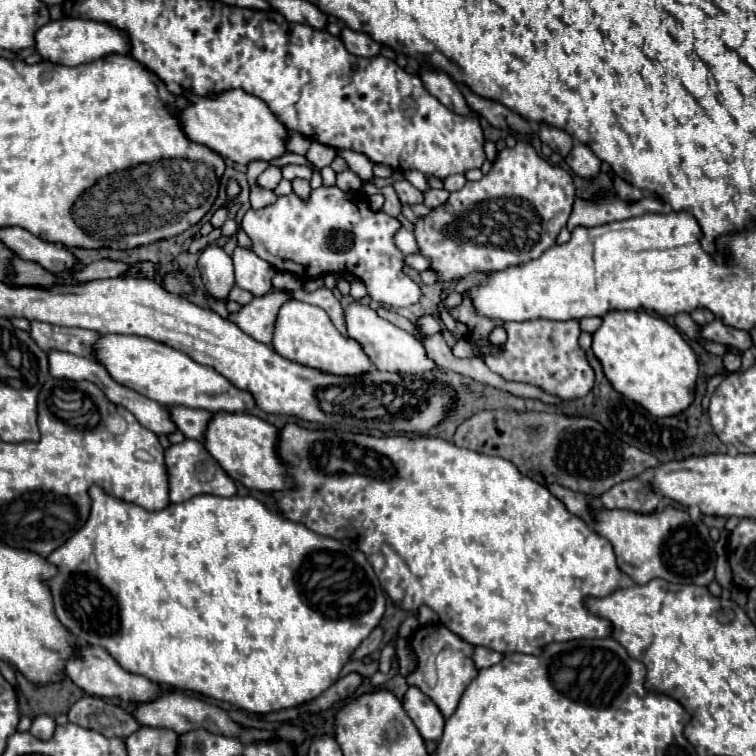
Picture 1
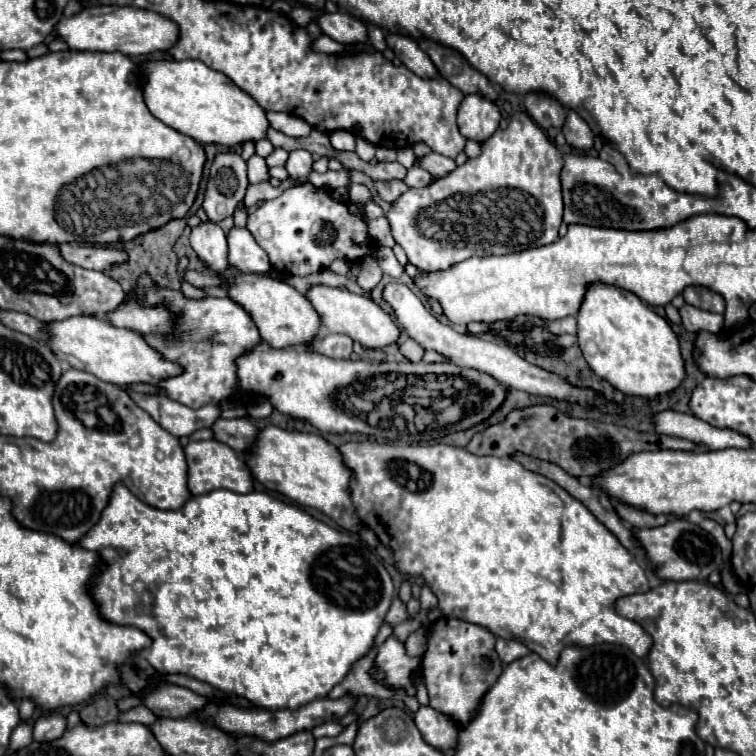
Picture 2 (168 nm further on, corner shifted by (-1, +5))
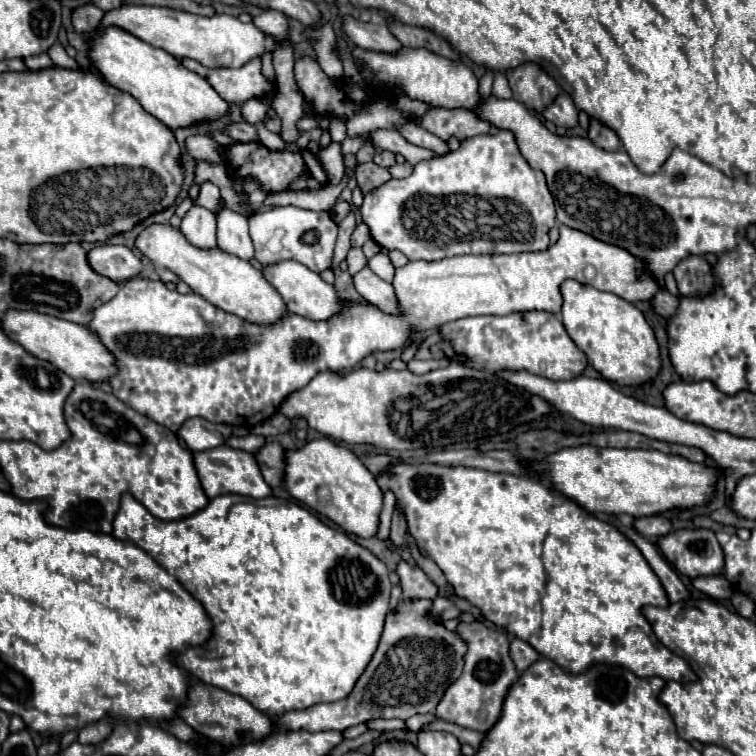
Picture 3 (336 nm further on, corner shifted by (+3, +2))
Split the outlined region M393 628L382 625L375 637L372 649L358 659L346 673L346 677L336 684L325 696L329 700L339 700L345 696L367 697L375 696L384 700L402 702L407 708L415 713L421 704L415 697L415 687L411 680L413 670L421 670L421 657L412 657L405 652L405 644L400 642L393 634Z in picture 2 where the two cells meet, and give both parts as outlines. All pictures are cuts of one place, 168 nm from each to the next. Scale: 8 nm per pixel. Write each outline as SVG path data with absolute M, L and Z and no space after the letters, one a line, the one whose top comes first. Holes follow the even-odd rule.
M382 625L379 628L372 649L350 667L350 671L346 673L346 677L328 692L325 696L326 698L329 698L329 700L339 700L349 695L355 698L358 696L375 696L381 699L384 698L384 700L402 702L412 713L418 710L421 704L415 695L408 694L408 691L404 687L394 688L381 684L371 674L378 650L384 644L384 641L393 634L392 630L393 628L388 625Z
M390 635L378 650L371 674L381 684L404 687L408 694L415 695L411 674L413 670L421 670L421 657L411 658L404 646L404 643Z

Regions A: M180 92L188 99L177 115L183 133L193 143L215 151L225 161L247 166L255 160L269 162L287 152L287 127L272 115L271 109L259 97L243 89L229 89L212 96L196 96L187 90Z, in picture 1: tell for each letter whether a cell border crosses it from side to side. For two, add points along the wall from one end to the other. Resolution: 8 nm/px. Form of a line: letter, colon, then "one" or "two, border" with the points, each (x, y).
A: one

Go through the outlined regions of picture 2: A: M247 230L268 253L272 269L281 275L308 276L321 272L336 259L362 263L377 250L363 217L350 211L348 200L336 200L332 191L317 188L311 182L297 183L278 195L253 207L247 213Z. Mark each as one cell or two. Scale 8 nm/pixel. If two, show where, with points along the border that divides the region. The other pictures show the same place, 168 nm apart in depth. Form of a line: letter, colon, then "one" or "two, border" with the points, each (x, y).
A: one

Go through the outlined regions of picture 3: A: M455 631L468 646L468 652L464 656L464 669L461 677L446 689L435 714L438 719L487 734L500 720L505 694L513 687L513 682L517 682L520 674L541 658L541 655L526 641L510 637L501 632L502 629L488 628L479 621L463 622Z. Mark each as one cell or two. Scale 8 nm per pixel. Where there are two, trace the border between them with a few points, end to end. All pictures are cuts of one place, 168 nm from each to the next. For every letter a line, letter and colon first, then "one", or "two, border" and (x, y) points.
A: two, border (511, 637), (509, 645), (511, 661), (521, 673)

